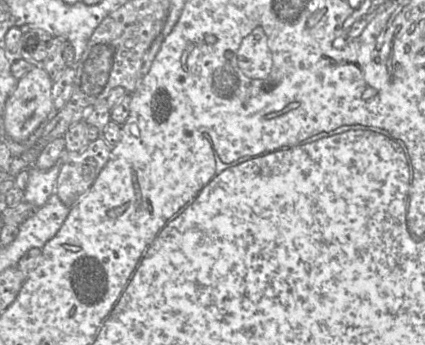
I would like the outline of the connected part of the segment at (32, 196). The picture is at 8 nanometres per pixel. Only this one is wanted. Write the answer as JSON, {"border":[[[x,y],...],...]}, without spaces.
{"border":[[[62,159],[48,170],[41,171],[36,167],[29,168],[29,179],[24,191],[23,201],[41,208],[56,191],[56,182],[61,169]]]}

